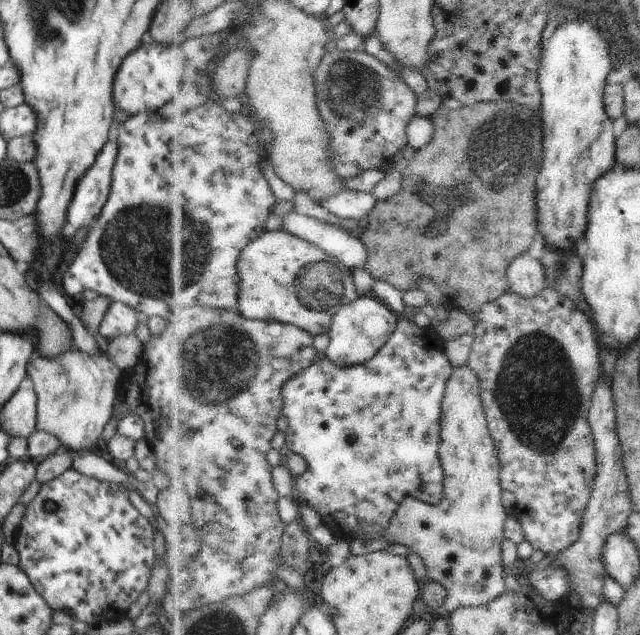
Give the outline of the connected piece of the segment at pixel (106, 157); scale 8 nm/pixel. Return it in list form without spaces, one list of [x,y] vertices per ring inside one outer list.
[[[107,141],[99,151],[95,163],[87,169],[87,173],[79,179],[75,187],[75,197],[67,207],[67,223],[76,229],[87,229],[97,219],[107,201],[111,171],[117,159],[117,143]]]

